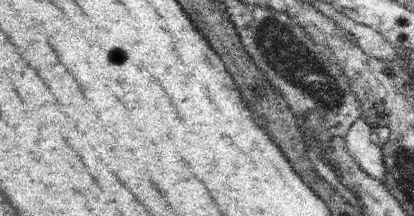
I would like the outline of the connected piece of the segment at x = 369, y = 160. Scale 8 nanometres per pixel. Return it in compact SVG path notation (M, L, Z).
M357 118L346 136L346 150L369 177L377 181L385 179L385 162L382 146L371 141L371 125Z

